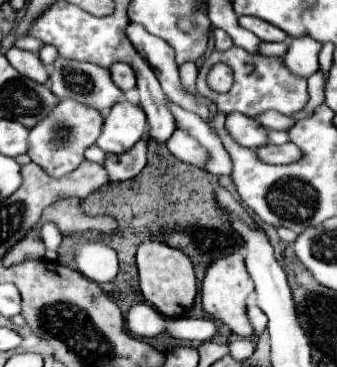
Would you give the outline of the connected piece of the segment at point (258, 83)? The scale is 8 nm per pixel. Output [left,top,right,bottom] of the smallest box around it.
[196,47,308,117]

